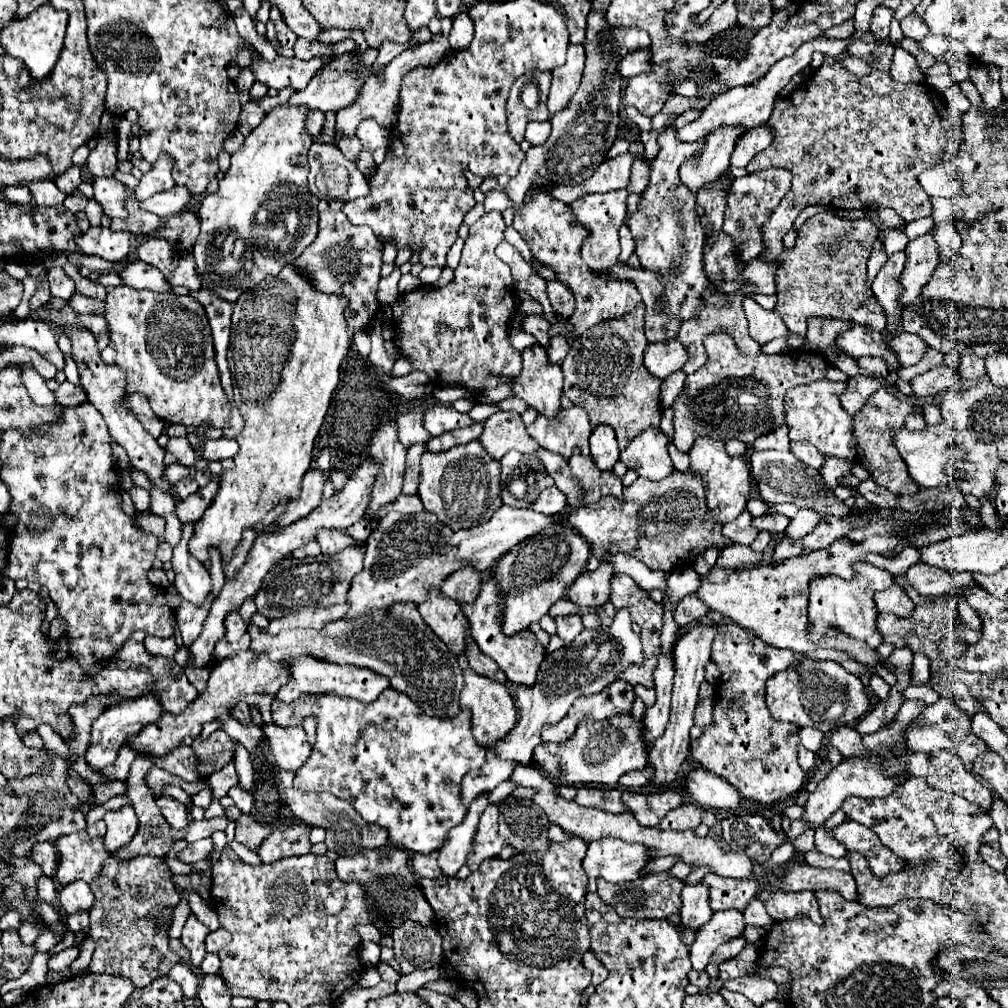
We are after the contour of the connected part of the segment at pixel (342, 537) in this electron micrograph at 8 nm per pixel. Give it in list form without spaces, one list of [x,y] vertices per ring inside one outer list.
[[[323,530],[323,532],[319,532],[319,536],[315,540],[323,548],[323,552],[329,556],[337,554],[349,546],[357,546],[357,540],[347,536],[343,530]]]

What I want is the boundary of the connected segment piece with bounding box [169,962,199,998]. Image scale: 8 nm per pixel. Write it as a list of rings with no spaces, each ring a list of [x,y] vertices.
[[[179,962],[175,968],[171,968],[169,976],[183,988],[183,994],[187,998],[193,998],[197,994],[197,986],[199,986],[199,976],[191,970],[191,966]]]

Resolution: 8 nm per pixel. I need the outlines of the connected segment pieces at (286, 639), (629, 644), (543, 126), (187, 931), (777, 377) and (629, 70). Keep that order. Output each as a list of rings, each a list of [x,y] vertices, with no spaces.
[[[395,602],[385,610],[375,610],[371,614],[357,616],[353,620],[335,620],[323,626],[321,630],[283,630],[279,634],[269,634],[263,628],[251,626],[251,650],[255,654],[267,654],[269,660],[283,660],[291,656],[315,656],[317,660],[323,662],[333,662],[333,664],[353,664],[361,668],[369,668],[373,672],[379,672],[391,680],[391,688],[407,694],[415,704],[419,704],[429,716],[441,716],[441,718],[451,718],[457,716],[459,708],[459,694],[463,690],[463,672],[457,664],[457,658],[447,652],[447,646],[427,628],[423,622],[421,614],[417,612],[417,606],[411,602]]]
[[[619,612],[615,620],[603,628],[583,630],[569,646],[563,646],[545,656],[535,686],[517,686],[515,704],[519,712],[519,724],[493,748],[487,750],[487,762],[479,770],[471,770],[461,780],[461,800],[469,808],[469,804],[485,794],[491,792],[499,782],[511,778],[517,764],[531,764],[533,750],[541,744],[541,728],[545,724],[557,724],[571,704],[585,694],[597,694],[607,684],[615,682],[619,676],[619,668],[627,668],[627,664],[641,664],[643,650],[639,636],[631,630],[631,616],[629,612]]]
[[[531,122],[527,124],[525,130],[525,140],[529,140],[533,146],[543,144],[551,134],[551,124],[549,122]]]
[[[189,916],[185,928],[183,928],[183,936],[181,942],[187,946],[187,950],[191,952],[191,964],[197,968],[201,964],[201,960],[205,958],[205,938],[207,932],[211,932],[205,924],[201,924],[195,916]]]
[[[725,332],[705,336],[703,344],[709,360],[703,368],[687,376],[685,388],[673,404],[673,444],[679,452],[689,452],[699,436],[711,436],[715,440],[739,438],[751,444],[763,432],[771,432],[771,428],[779,428],[779,424],[785,422],[783,400],[787,388],[797,382],[831,378],[833,374],[833,368],[821,364],[825,359],[814,351],[790,350],[773,356],[759,352],[755,356],[745,356],[735,350],[735,340]]]
[[[649,46],[635,50],[631,54],[627,54],[621,62],[619,62],[619,74],[623,74],[625,78],[637,76],[637,74],[647,74],[651,70],[651,54],[649,54]]]

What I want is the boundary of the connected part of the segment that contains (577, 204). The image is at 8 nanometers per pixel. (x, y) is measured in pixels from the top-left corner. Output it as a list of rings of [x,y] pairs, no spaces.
[[[611,190],[605,194],[587,194],[587,196],[583,196],[571,204],[575,218],[589,232],[589,236],[581,244],[581,258],[595,272],[611,270],[613,266],[617,266],[617,258],[621,252],[619,226],[625,222],[625,216],[627,216],[625,200],[627,200],[627,190]]]

